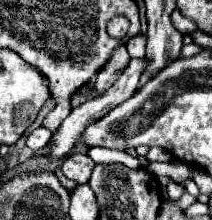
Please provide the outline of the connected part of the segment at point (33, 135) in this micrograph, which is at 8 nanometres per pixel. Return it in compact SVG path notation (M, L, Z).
M40 126L40 128L36 128L36 130L30 132L26 144L28 144L32 150L40 150L42 146L48 144L50 138L52 138L52 132L48 132L48 130L44 130L44 126Z

